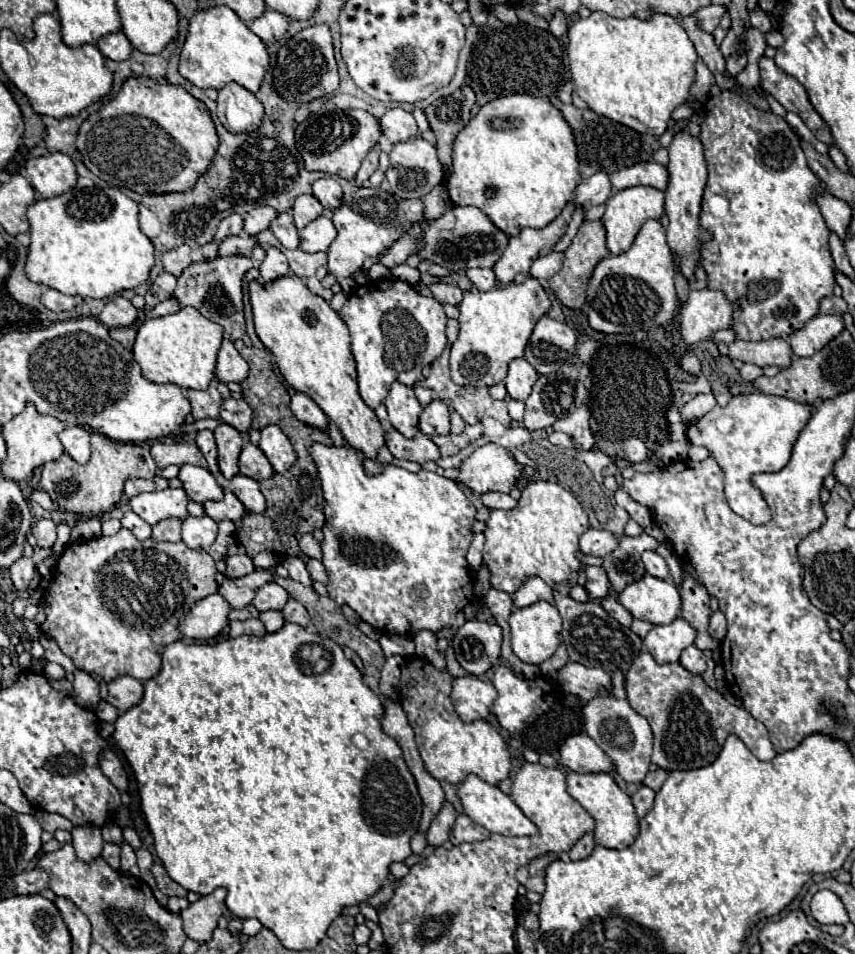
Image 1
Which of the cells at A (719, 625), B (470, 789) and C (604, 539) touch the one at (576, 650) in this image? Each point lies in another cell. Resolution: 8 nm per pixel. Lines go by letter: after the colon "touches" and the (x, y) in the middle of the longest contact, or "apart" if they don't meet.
A: apart
B: apart
C: apart

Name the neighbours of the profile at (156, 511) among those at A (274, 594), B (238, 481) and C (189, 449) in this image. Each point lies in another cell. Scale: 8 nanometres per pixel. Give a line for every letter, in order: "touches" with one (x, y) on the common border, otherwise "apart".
A: apart
B: apart
C: apart

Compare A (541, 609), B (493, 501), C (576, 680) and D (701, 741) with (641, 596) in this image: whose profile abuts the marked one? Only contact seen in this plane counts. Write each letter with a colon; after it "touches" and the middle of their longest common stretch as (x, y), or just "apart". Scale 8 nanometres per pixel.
A: apart
B: apart
C: apart
D: apart

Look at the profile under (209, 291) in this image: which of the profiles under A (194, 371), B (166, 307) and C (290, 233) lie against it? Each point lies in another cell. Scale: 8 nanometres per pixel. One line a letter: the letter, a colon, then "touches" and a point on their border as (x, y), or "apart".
A: touches (207, 318)
B: touches (177, 299)
C: apart

